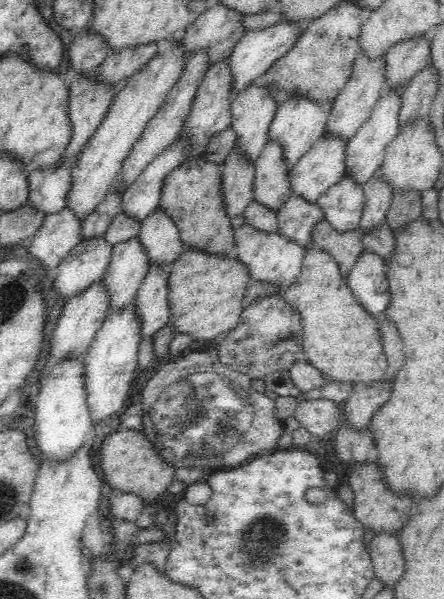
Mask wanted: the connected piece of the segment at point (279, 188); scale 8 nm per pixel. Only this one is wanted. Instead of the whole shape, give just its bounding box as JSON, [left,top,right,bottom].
[254,141,292,211]

